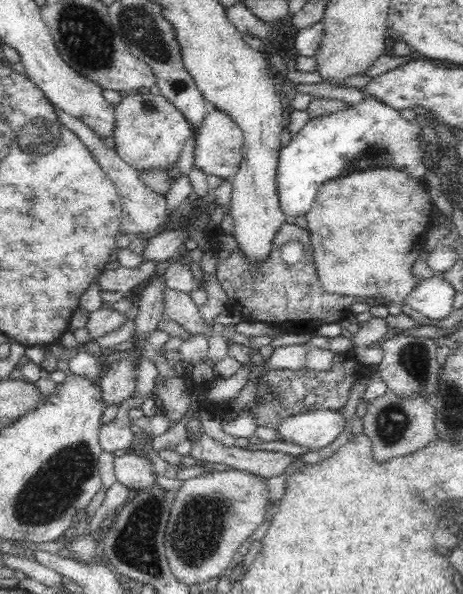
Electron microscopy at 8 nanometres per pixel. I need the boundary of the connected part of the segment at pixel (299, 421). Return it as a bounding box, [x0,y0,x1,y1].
[277,409,344,451]

